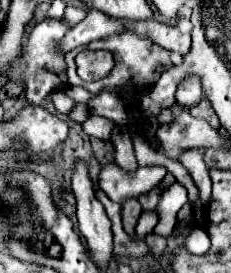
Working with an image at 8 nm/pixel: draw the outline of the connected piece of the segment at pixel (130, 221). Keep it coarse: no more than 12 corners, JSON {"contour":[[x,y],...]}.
{"contour":[[136,198],[124,200],[124,230],[132,236],[142,206]]}

